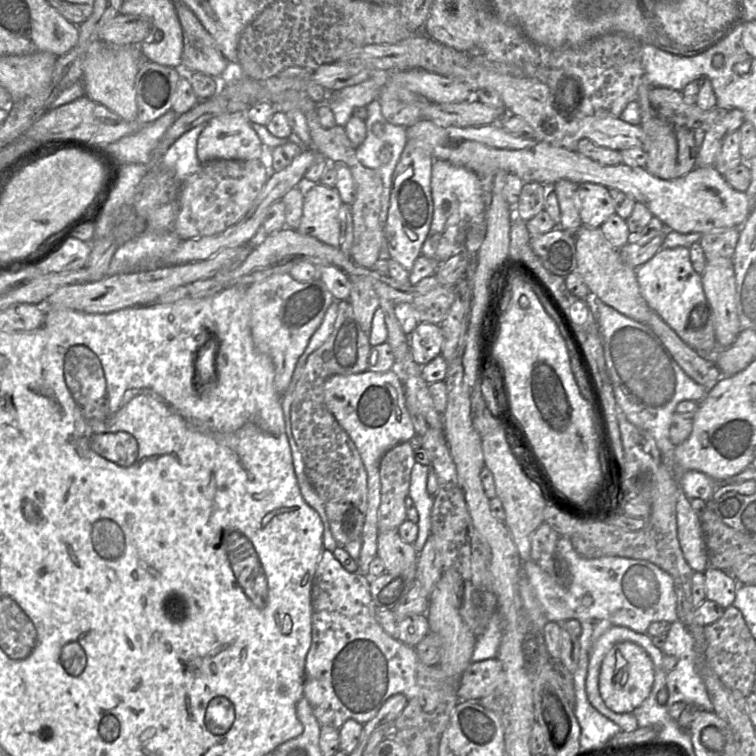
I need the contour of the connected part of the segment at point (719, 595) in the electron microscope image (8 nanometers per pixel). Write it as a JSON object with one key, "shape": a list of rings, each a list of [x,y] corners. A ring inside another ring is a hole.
{"shape":[[[708,567],[705,571],[706,599],[714,601],[724,609],[731,607],[739,587],[737,580],[727,572]]]}

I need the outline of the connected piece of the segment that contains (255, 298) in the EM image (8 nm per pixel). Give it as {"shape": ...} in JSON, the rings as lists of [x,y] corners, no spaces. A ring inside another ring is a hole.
{"shape":[[[289,273],[273,274],[247,286],[246,296],[251,310],[250,328],[253,342],[260,352],[272,360],[275,389],[282,396],[291,381],[298,359],[335,298],[321,279],[299,282]]]}

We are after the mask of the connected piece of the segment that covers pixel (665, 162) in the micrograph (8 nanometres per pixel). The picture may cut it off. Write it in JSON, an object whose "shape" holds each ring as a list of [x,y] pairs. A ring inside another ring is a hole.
{"shape":[[[642,82],[638,89],[637,98],[636,98],[636,100],[634,100],[639,104],[639,107],[640,107],[641,120],[640,120],[639,126],[643,129],[643,131],[646,133],[647,138],[648,138],[647,162],[646,162],[646,165],[644,168],[653,176],[658,177],[663,180],[677,179],[677,178],[680,178],[680,177],[688,174],[696,167],[697,147],[695,144],[695,131],[694,131],[694,129],[690,128],[686,124],[686,121],[684,118],[677,116],[672,110],[670,110],[668,108],[660,107],[660,106],[655,106],[649,98],[649,91],[650,91],[651,87],[662,87],[662,86],[652,86],[647,83]]]}

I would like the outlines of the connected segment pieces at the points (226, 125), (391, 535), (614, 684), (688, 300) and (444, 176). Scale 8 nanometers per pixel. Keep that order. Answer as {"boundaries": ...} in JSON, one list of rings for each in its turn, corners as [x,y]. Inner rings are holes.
{"boundaries":[[[[241,112],[211,119],[197,140],[199,162],[260,159],[262,143],[251,123],[246,114]]],[[[398,530],[379,532],[377,542],[377,556],[384,562],[385,572],[403,571],[416,566],[418,553],[412,544],[400,538]]],[[[620,642],[605,655],[599,674],[599,692],[606,706],[613,712],[633,712],[649,696],[653,683],[654,666],[641,646],[632,642]]],[[[661,248],[650,260],[636,269],[640,292],[651,310],[669,325],[689,347],[716,363],[719,347],[714,331],[714,313],[698,274],[690,261],[689,248]]],[[[434,159],[431,196],[434,208],[433,218],[421,255],[443,263],[464,248],[469,227],[483,221],[486,210],[485,194],[477,174],[447,161]]]]}

